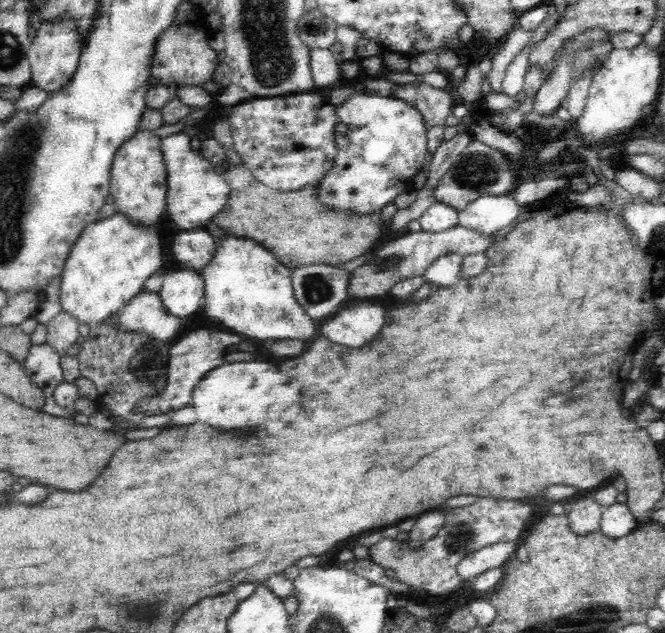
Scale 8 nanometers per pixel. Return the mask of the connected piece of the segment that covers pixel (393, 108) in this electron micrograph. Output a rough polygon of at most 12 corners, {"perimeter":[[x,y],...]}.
{"perimeter":[[354,92],[334,106],[336,158],[314,185],[364,216],[413,190],[422,114]]}

